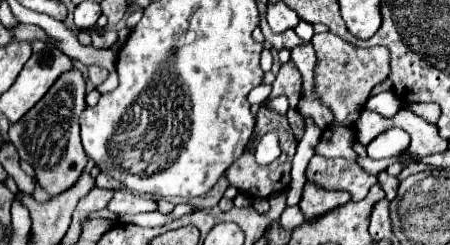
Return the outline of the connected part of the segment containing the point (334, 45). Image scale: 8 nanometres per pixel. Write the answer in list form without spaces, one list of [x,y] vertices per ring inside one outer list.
[[[314,33],[312,45],[316,49],[316,69],[314,69],[314,89],[320,103],[328,105],[334,113],[334,121],[322,131],[322,137],[316,145],[316,155],[327,158],[344,157],[350,161],[358,159],[354,151],[356,127],[354,123],[360,119],[366,99],[376,83],[384,81],[390,73],[390,53],[384,47],[362,49],[342,41],[332,33]]]

